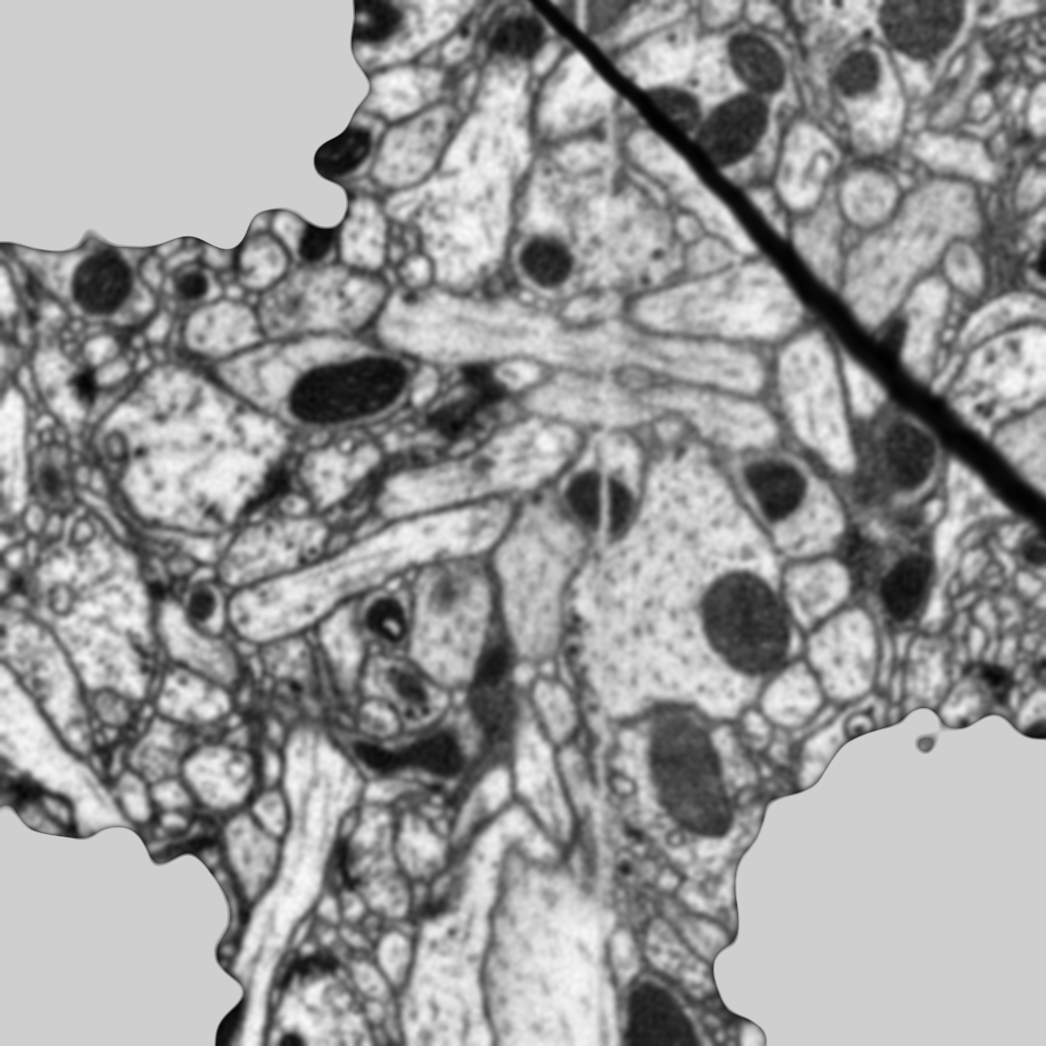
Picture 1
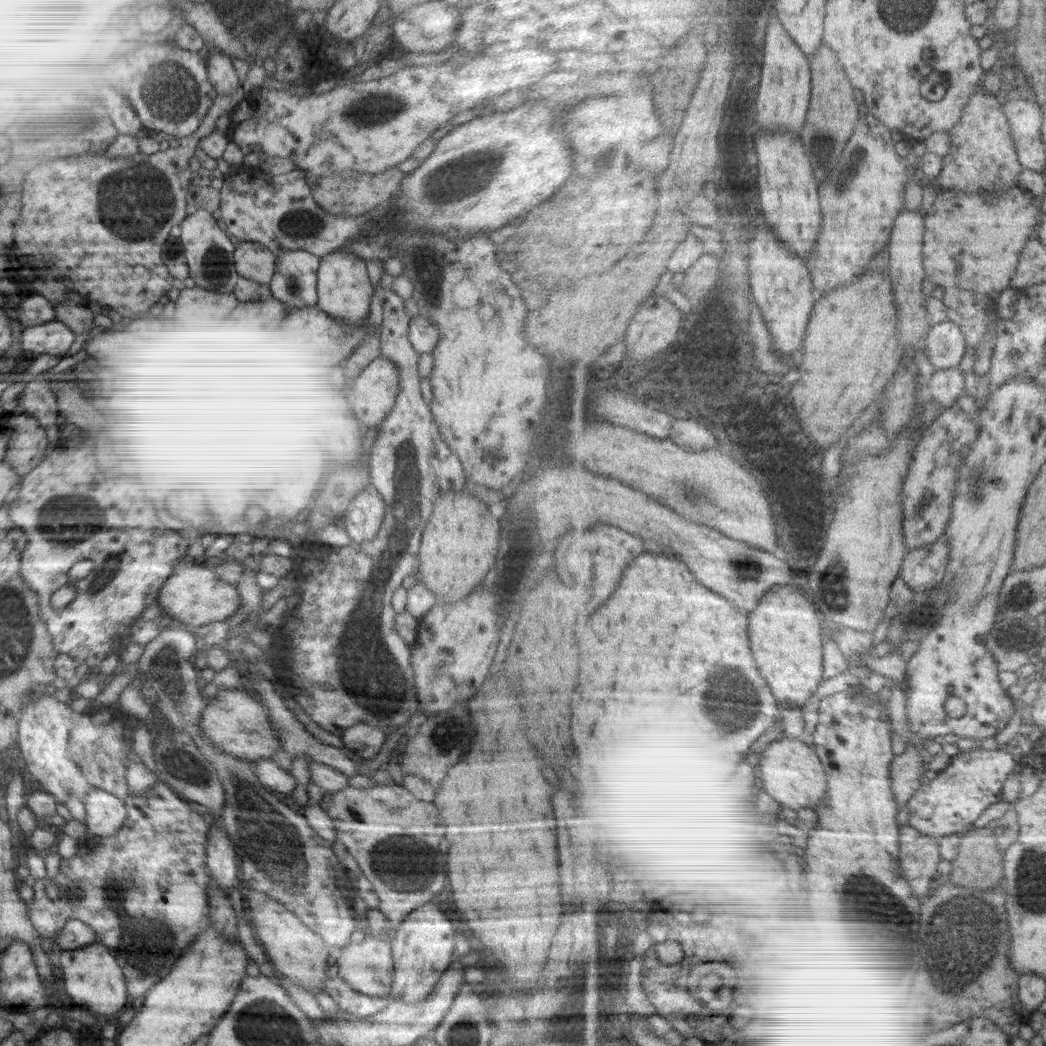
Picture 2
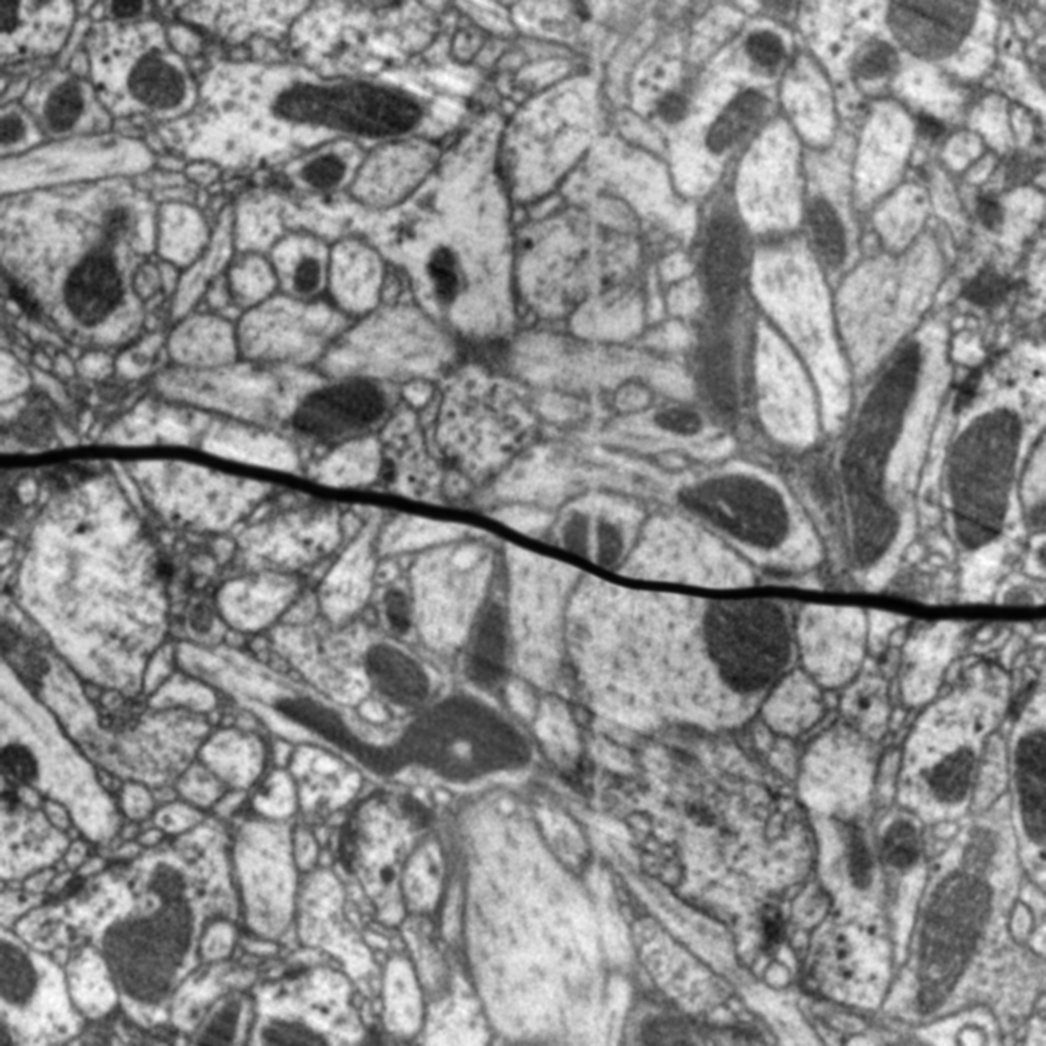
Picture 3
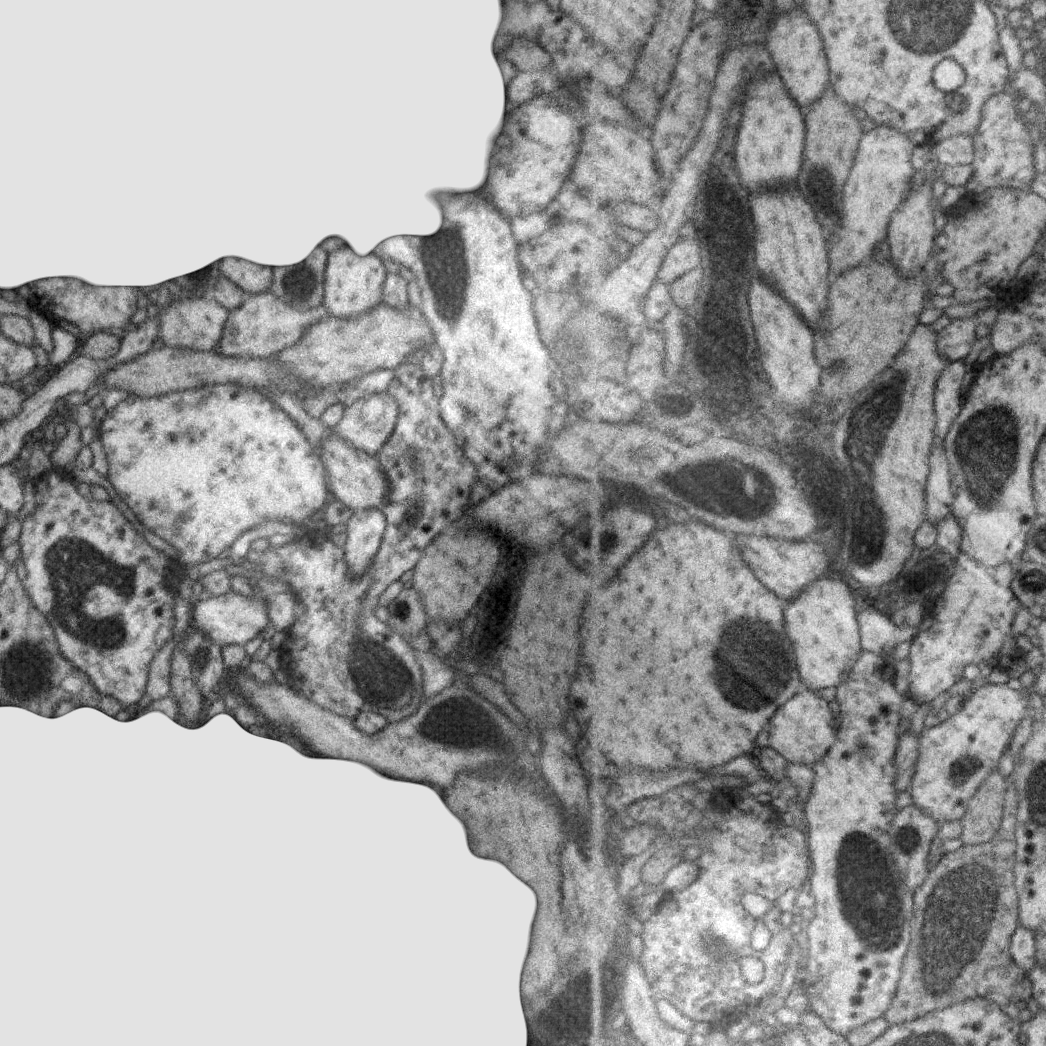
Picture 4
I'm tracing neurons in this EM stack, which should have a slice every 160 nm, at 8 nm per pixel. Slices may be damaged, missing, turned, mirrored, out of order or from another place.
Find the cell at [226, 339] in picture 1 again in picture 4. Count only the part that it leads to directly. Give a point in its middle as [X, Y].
[195, 325]

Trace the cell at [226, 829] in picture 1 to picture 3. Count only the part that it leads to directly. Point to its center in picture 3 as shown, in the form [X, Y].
[262, 856]

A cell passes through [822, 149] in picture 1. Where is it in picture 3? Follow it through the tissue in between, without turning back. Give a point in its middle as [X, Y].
[807, 96]

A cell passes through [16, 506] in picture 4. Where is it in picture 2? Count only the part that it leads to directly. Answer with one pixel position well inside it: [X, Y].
[26, 448]

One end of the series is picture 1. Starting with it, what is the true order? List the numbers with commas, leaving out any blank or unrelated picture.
1, 3, 4, 2

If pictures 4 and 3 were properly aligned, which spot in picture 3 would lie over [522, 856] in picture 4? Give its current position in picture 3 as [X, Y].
[523, 850]

